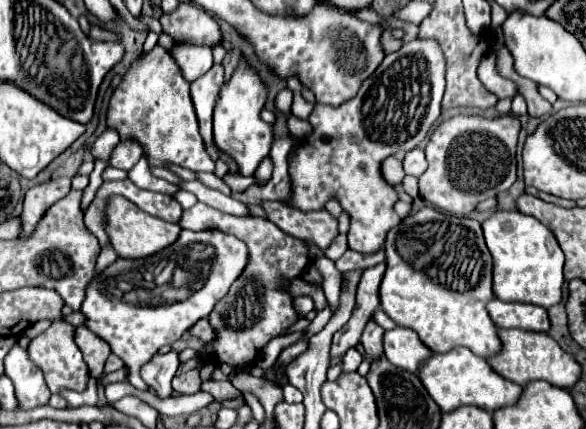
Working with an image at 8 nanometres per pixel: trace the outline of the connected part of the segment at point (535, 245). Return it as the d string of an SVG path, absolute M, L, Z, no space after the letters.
M494 211L482 229L494 259L494 293L500 301L532 303L544 309L562 301L564 253L546 225L520 211Z

